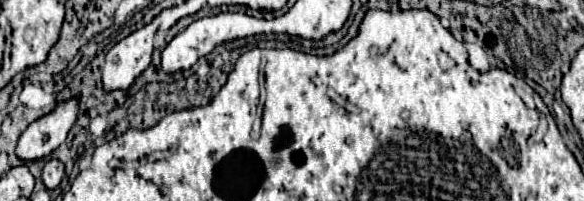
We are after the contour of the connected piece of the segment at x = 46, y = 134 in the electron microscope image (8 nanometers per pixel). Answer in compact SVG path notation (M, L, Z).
M77 97L59 101L51 113L29 123L29 127L21 133L17 143L17 157L29 161L51 155L51 151L65 141L77 115L79 115Z

